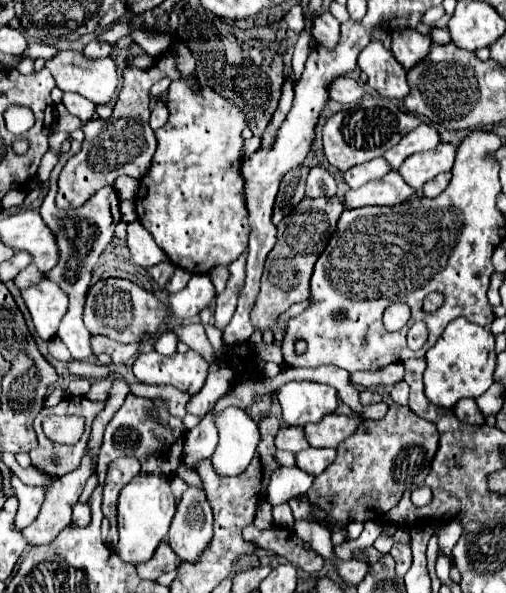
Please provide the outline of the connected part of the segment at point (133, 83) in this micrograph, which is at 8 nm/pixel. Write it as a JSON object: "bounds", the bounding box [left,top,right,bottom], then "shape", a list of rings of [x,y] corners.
{"bounds":[57,48,179,210],"shape":[[[167,48],[161,56],[155,58],[155,64],[147,72],[125,72],[123,74],[123,88],[117,96],[115,110],[107,120],[89,120],[83,124],[85,140],[79,154],[69,158],[61,176],[59,176],[59,192],[57,192],[57,206],[63,210],[79,208],[89,200],[99,188],[111,186],[115,178],[127,174],[133,178],[143,178],[151,166],[151,158],[157,148],[155,132],[149,126],[149,88],[168,76],[171,81],[179,78],[175,68],[173,48]]]}

